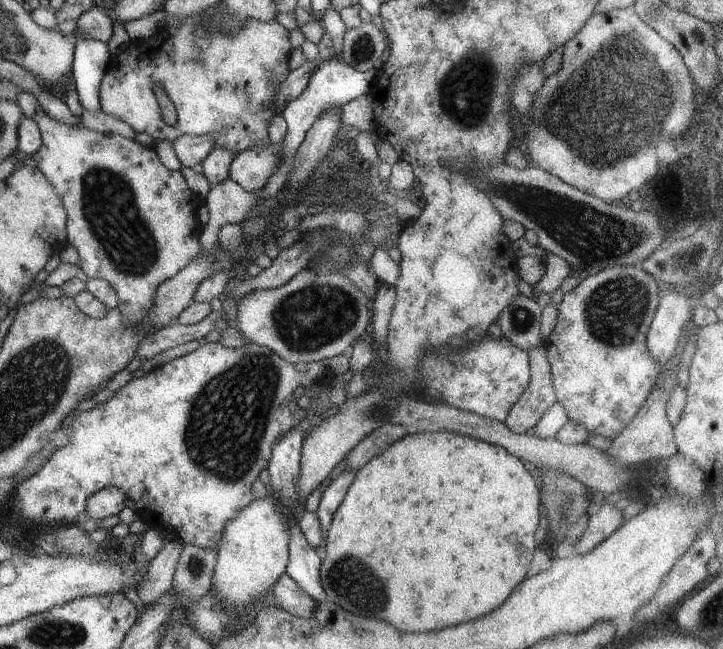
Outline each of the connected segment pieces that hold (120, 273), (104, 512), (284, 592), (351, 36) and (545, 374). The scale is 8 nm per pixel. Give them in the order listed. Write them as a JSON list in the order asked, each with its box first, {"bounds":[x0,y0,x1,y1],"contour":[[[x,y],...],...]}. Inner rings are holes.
[{"bounds":[32,107,202,331],"contour":[[[41,107],[33,120],[39,127],[42,145],[32,154],[32,159],[53,185],[66,210],[66,242],[75,248],[78,266],[89,279],[102,278],[115,289],[122,323],[138,331],[148,331],[146,314],[157,286],[174,277],[202,250],[198,241],[201,226],[196,219],[196,208],[202,200],[184,183],[181,171],[170,171],[163,166],[153,145],[141,145],[118,134],[61,124],[49,118]]]},{"bounds":[85,487,127,520],"contour":[[[103,487],[87,498],[85,504],[85,516],[104,520],[117,513],[125,507],[123,501],[127,499],[124,492],[117,487]]]},{"bounds":[272,572,319,619],"contour":[[[284,572],[277,577],[272,591],[277,608],[292,614],[294,617],[302,619],[311,617],[319,604],[303,593],[299,585]]]},{"bounds":[337,22,387,72],"contour":[[[367,22],[347,29],[337,51],[349,66],[363,72],[379,66],[387,46],[384,31],[372,22]]]},{"bounds":[502,343,556,433],"contour":[[[542,343],[526,352],[530,366],[528,385],[502,420],[511,432],[529,433],[541,415],[556,401],[545,349]]]}]

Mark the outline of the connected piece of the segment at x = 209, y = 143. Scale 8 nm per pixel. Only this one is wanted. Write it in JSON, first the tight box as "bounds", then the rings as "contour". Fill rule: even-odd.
{"bounds":[172,134,214,168],"contour":[[[182,134],[172,142],[177,160],[187,168],[200,163],[214,146],[214,140],[204,134],[195,136]]]}

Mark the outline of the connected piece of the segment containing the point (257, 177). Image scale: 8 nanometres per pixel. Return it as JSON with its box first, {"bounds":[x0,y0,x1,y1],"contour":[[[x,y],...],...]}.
{"bounds":[227,138,284,193],"contour":[[[268,138],[266,142],[266,145],[255,145],[235,153],[230,162],[227,177],[247,193],[259,191],[284,163],[275,152],[279,143],[271,144]]]}

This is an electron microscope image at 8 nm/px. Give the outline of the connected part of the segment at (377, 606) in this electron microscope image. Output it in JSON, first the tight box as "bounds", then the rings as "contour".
{"bounds":[319,431,540,633],"contour":[[[451,431],[408,433],[382,450],[381,454],[372,456],[356,470],[355,478],[350,482],[341,504],[333,513],[321,548],[319,567],[319,580],[326,596],[325,602],[336,604],[339,608],[357,616],[385,620],[397,630],[406,633],[436,631],[478,619],[481,615],[497,608],[514,586],[526,577],[525,572],[536,546],[533,532],[539,520],[537,511],[539,504],[540,492],[531,474],[518,458],[510,455],[504,448]]]}

